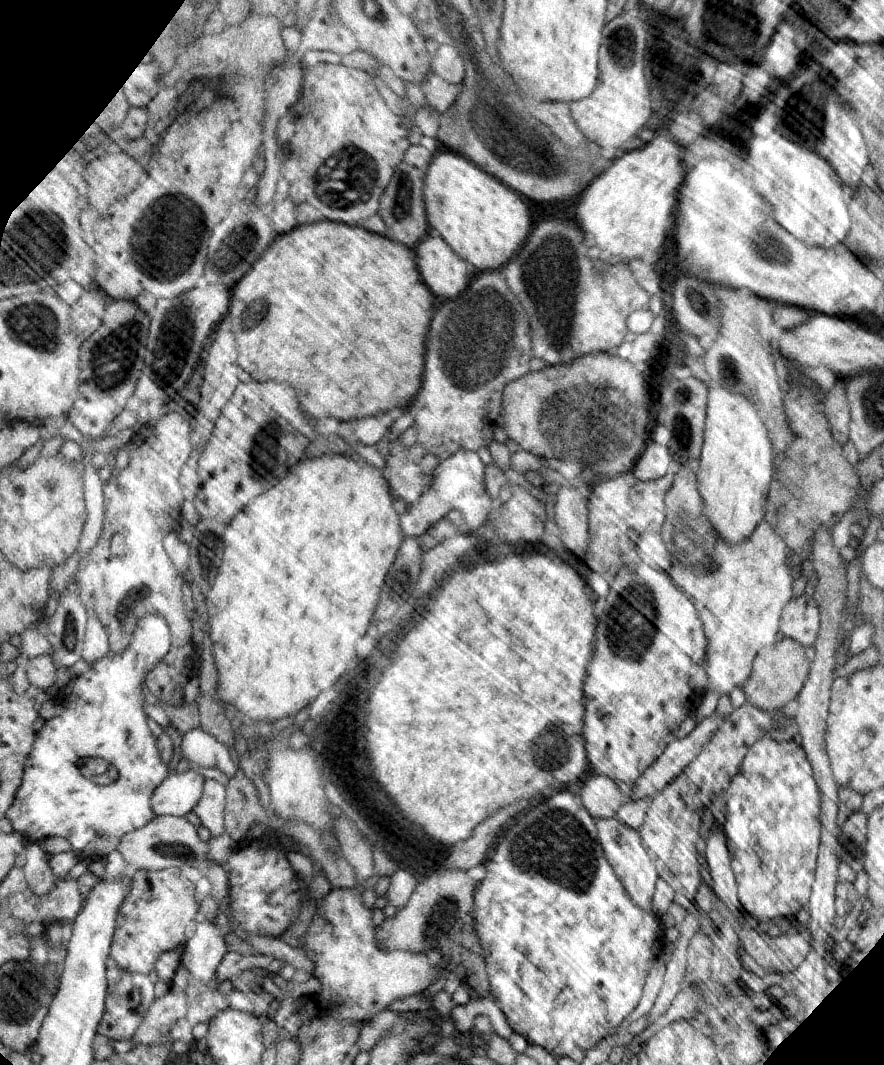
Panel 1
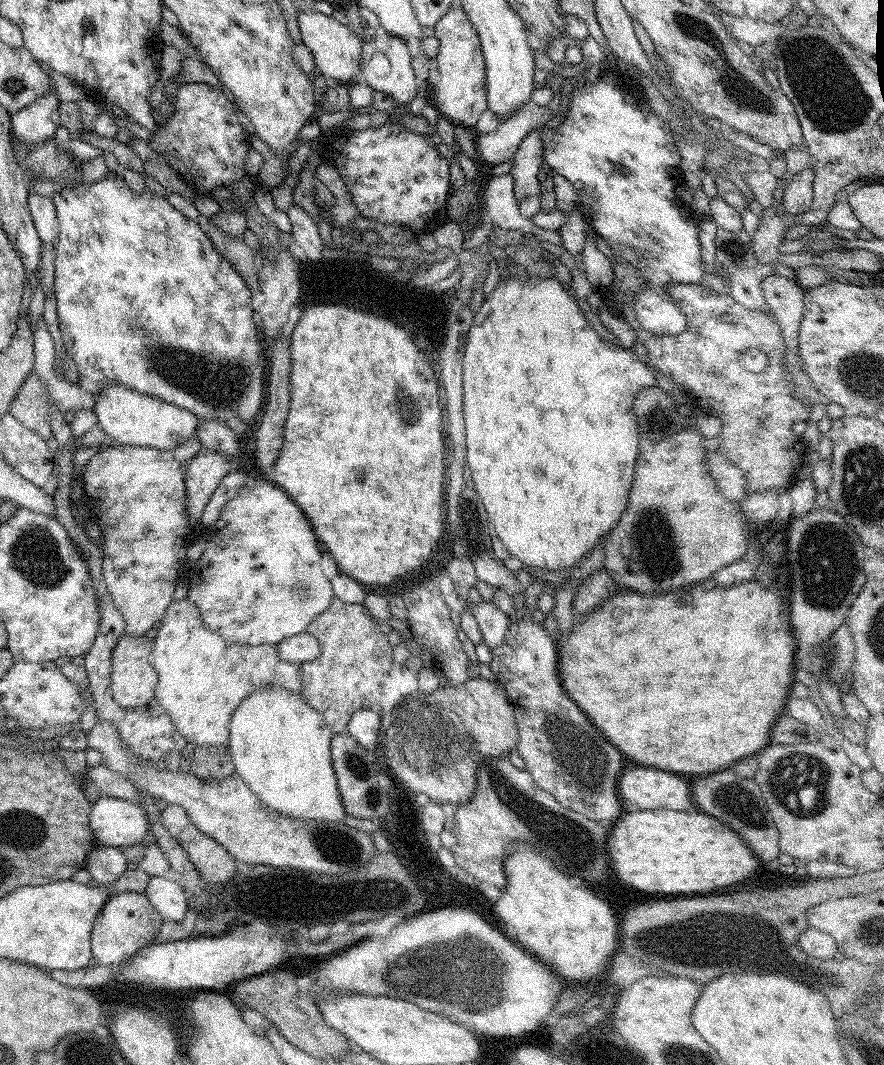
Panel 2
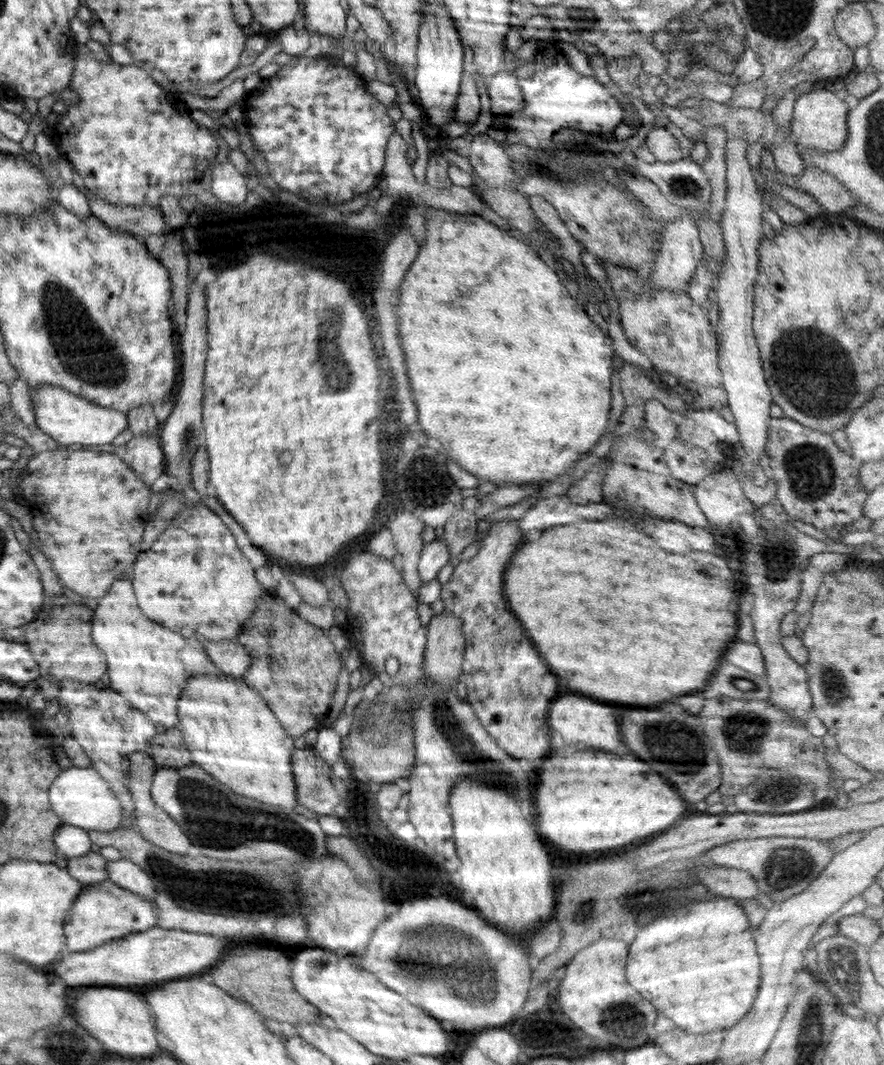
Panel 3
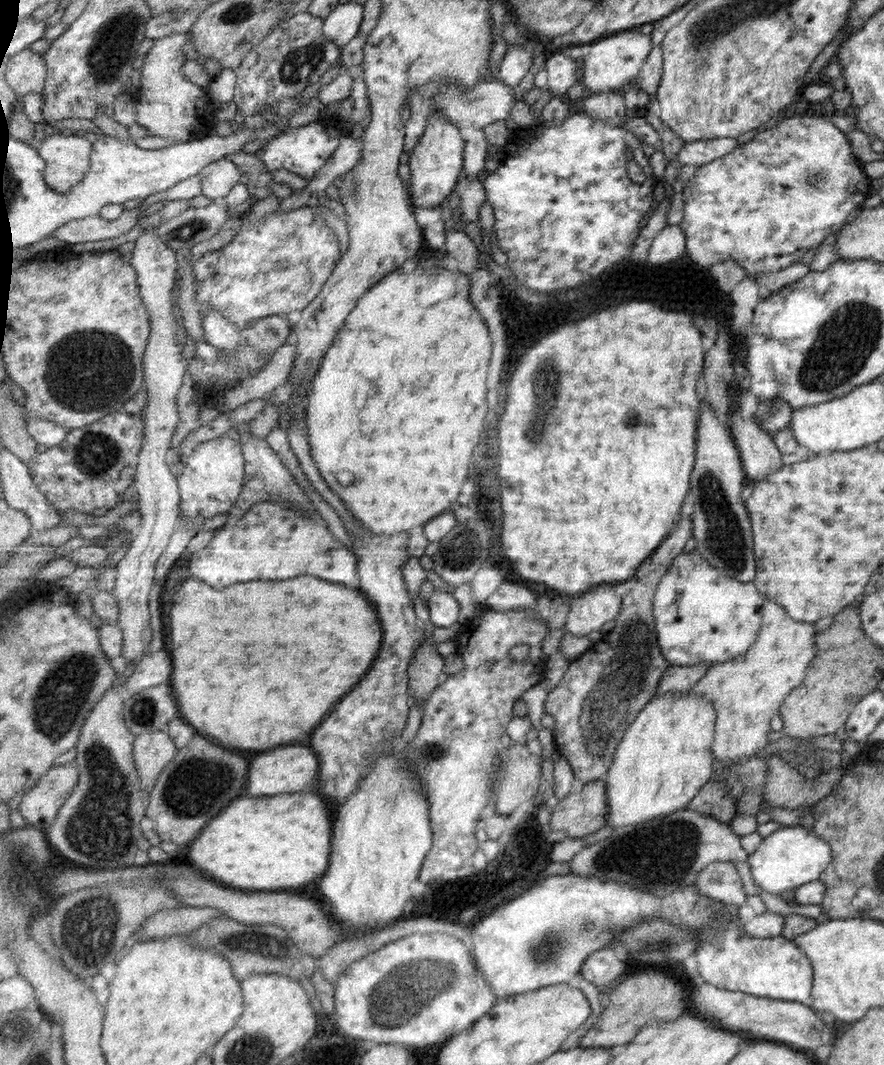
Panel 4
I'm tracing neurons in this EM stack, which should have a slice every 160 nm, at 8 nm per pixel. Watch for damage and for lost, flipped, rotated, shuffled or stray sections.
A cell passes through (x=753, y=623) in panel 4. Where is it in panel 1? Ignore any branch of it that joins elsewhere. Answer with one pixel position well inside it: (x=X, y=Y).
(x=648, y=674)

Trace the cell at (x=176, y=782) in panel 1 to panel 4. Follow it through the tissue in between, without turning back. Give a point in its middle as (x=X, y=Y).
(x=483, y=103)

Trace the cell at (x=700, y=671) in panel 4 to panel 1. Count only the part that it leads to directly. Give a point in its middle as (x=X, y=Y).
(x=652, y=551)

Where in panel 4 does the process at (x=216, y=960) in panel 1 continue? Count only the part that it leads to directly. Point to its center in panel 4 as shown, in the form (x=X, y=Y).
(x=561, y=74)

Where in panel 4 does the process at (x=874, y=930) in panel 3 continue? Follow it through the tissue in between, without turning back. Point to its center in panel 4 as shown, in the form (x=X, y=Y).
(x=15, y=994)

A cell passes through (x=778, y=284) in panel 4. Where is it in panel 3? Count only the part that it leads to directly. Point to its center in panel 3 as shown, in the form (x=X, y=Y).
(x=144, y=223)

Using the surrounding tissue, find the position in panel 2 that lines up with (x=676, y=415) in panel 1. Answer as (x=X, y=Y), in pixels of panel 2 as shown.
(x=379, y=785)

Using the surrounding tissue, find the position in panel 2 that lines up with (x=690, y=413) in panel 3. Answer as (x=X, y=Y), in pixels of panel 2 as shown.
(x=731, y=426)

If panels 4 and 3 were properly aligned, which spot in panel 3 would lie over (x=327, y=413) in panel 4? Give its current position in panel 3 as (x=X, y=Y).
(x=581, y=363)

